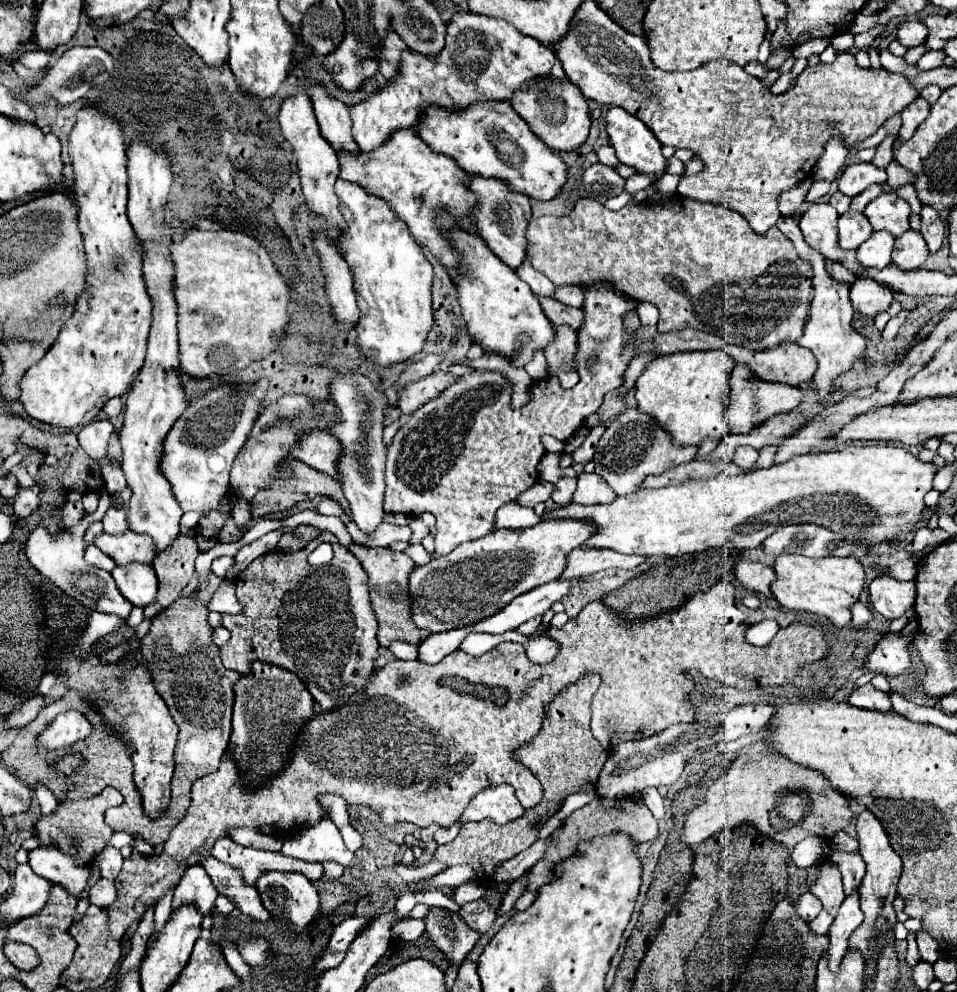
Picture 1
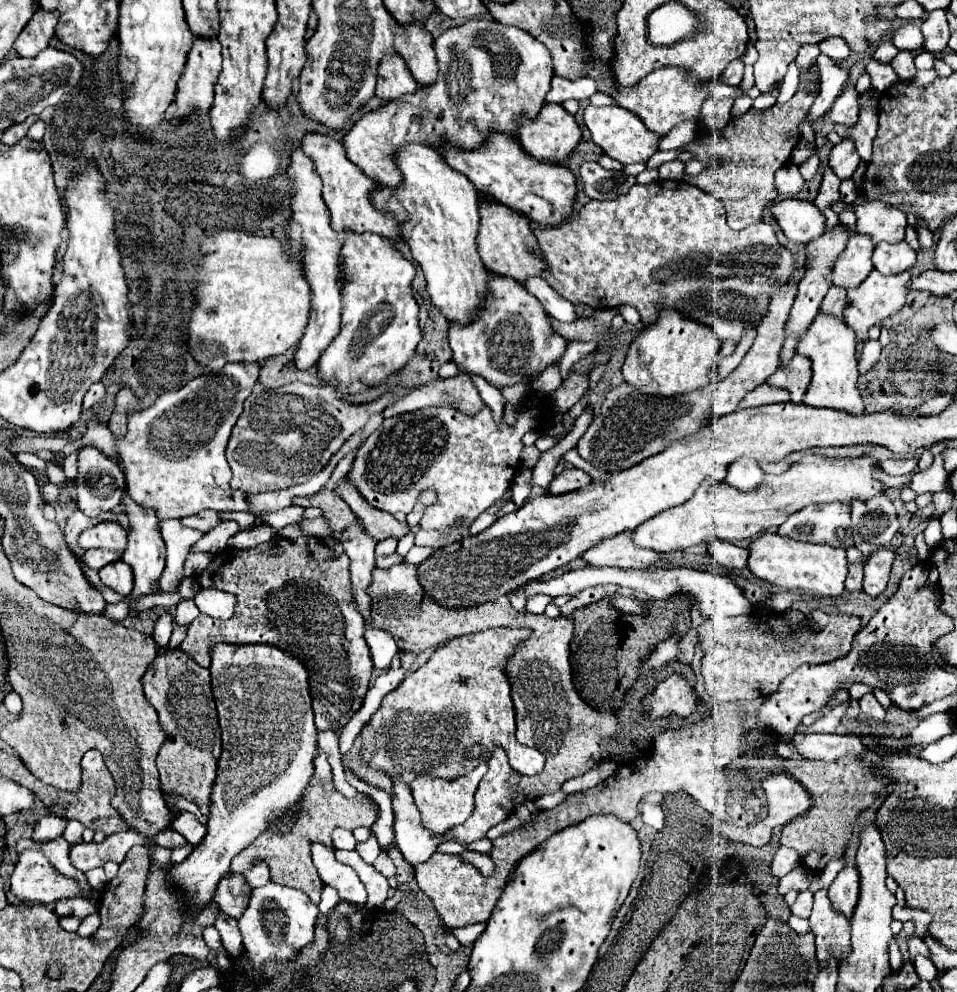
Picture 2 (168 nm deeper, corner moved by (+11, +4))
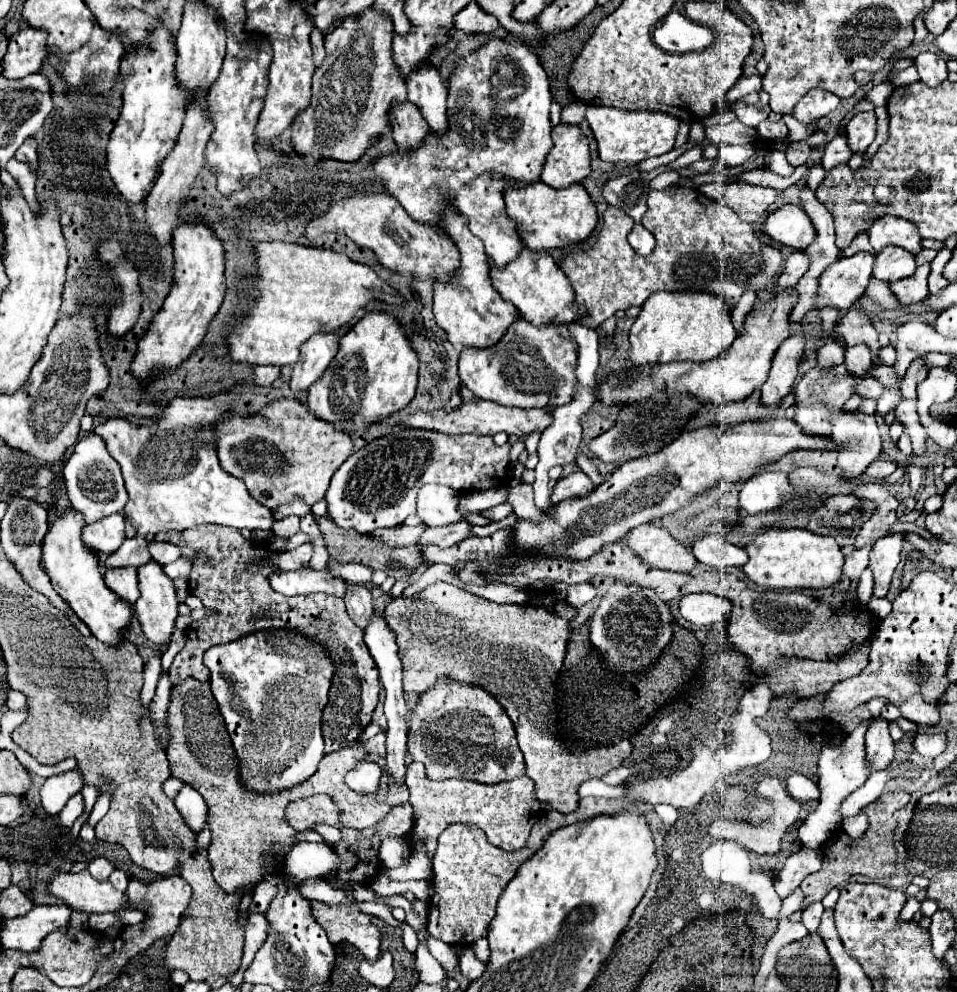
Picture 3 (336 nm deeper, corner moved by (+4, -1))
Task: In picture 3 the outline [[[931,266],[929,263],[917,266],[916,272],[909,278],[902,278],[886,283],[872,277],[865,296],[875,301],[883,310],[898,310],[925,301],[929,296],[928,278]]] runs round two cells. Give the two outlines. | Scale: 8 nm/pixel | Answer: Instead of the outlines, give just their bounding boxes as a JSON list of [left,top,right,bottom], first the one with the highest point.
[[889,263,931,308],[865,277,902,311]]

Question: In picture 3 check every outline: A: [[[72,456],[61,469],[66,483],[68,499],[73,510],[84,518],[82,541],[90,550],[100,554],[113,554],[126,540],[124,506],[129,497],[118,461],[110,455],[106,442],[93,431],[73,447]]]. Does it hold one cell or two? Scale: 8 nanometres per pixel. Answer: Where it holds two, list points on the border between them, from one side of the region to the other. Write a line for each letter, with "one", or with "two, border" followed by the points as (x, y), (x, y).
A: two, border (122, 513), (112, 513), (86, 524)

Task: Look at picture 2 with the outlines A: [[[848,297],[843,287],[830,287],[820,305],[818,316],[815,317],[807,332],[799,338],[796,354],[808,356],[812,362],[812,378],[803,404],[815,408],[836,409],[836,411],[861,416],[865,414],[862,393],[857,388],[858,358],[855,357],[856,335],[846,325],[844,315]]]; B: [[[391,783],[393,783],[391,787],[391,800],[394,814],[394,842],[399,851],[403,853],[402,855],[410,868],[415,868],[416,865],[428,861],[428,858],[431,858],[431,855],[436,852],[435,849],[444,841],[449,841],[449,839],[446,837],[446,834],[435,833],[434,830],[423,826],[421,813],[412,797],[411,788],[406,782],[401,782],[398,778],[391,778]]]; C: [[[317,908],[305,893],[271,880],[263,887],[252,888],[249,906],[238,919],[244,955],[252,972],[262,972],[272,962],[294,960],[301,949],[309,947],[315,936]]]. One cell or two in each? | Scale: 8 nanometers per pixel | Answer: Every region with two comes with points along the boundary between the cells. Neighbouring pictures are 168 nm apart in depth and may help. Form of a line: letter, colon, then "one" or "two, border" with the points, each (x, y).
A: two, border (821, 312), (834, 315), (845, 324)
B: one
C: one

